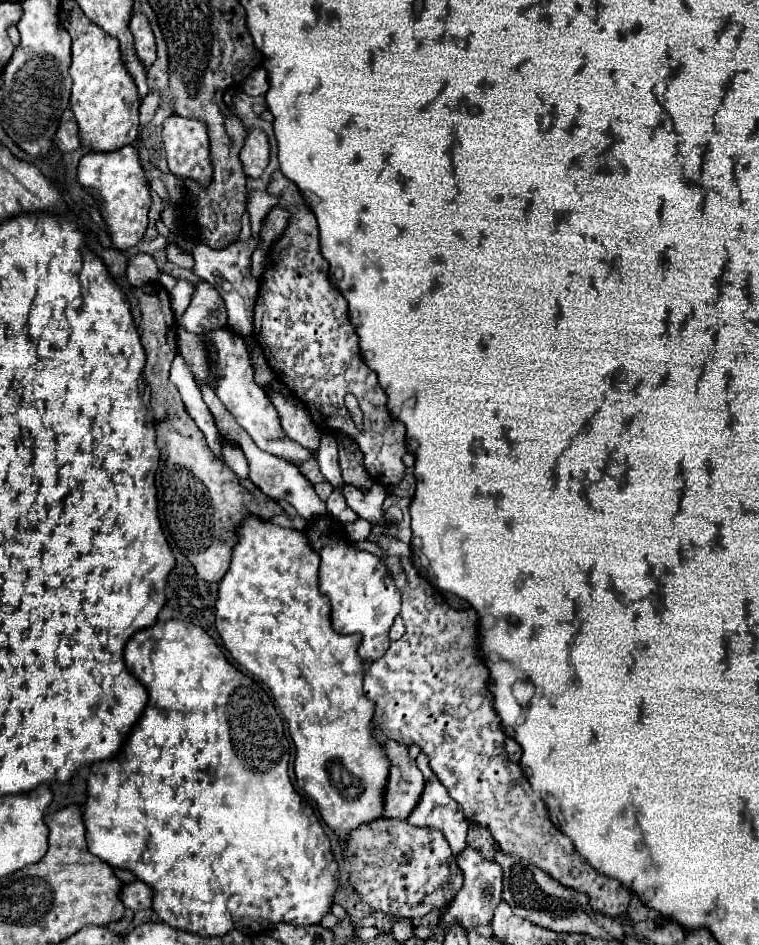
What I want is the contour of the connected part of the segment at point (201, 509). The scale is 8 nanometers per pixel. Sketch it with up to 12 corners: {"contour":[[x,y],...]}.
{"contour":[[142,288],[144,378],[166,528],[206,582],[250,512],[282,514],[206,444],[168,380],[170,296]]}

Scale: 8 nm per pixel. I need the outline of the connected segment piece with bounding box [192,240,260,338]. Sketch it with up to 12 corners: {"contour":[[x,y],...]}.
{"contour":[[260,240],[212,250],[198,244],[192,268],[226,302],[228,326],[252,334]]}

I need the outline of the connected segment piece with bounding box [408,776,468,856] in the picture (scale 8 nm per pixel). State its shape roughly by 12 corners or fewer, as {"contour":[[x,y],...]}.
{"contour":[[432,776],[408,822],[440,830],[454,856],[466,844],[468,820]]}

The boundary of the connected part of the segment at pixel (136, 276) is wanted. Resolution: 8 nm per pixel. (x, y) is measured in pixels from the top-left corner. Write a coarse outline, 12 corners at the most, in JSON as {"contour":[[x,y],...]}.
{"contour":[[130,256],[126,278],[132,286],[158,280],[154,258]]}

